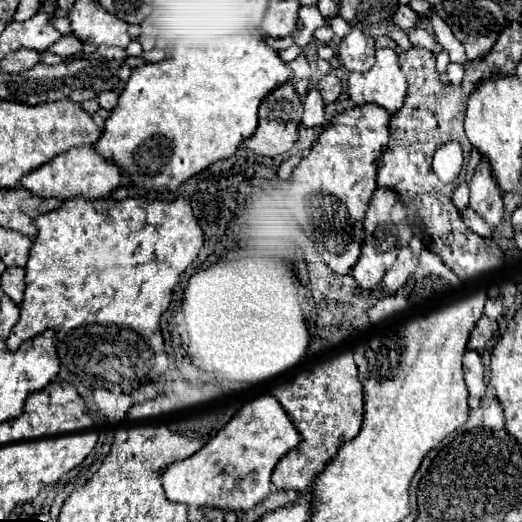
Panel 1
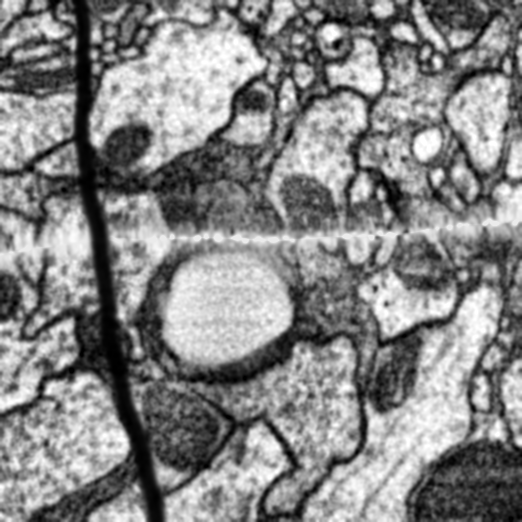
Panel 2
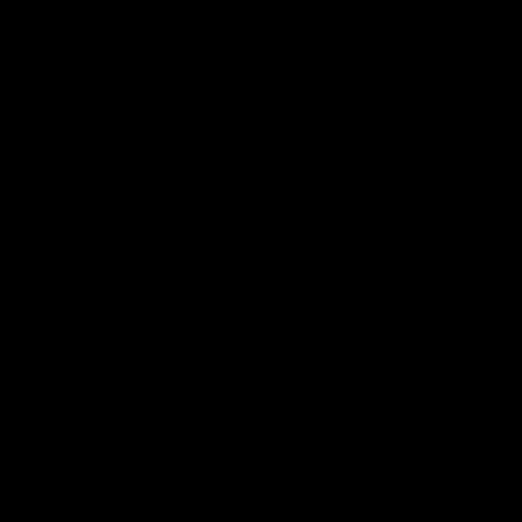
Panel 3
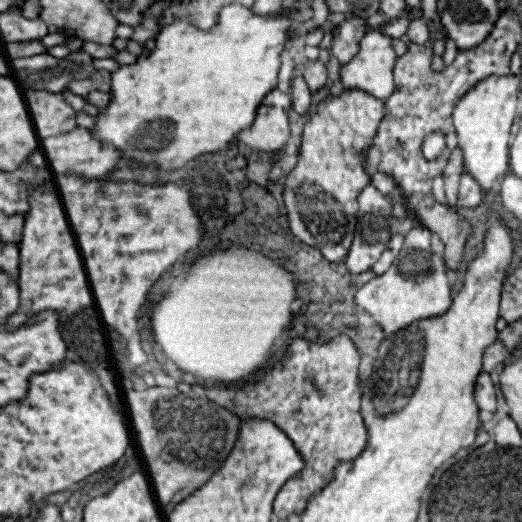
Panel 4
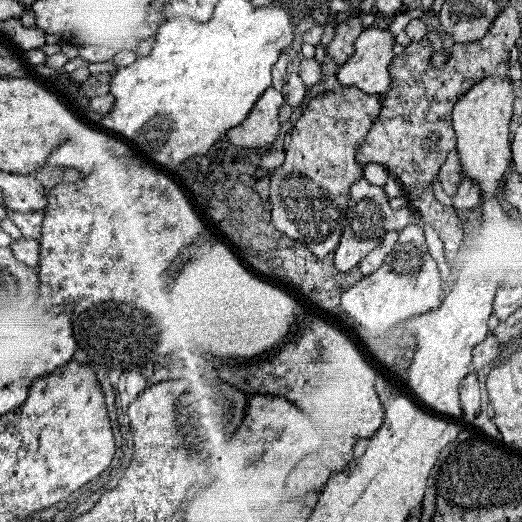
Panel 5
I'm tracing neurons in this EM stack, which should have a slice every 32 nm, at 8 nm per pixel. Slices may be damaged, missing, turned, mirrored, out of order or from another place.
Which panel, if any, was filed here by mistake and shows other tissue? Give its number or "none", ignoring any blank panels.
none

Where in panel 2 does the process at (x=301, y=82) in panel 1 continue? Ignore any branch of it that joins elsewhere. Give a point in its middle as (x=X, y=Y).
(x=276, y=58)

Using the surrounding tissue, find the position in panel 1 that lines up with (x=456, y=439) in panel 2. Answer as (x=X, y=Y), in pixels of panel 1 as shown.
(x=454, y=424)

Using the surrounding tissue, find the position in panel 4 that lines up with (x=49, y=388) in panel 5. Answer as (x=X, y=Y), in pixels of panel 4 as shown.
(x=47, y=383)

